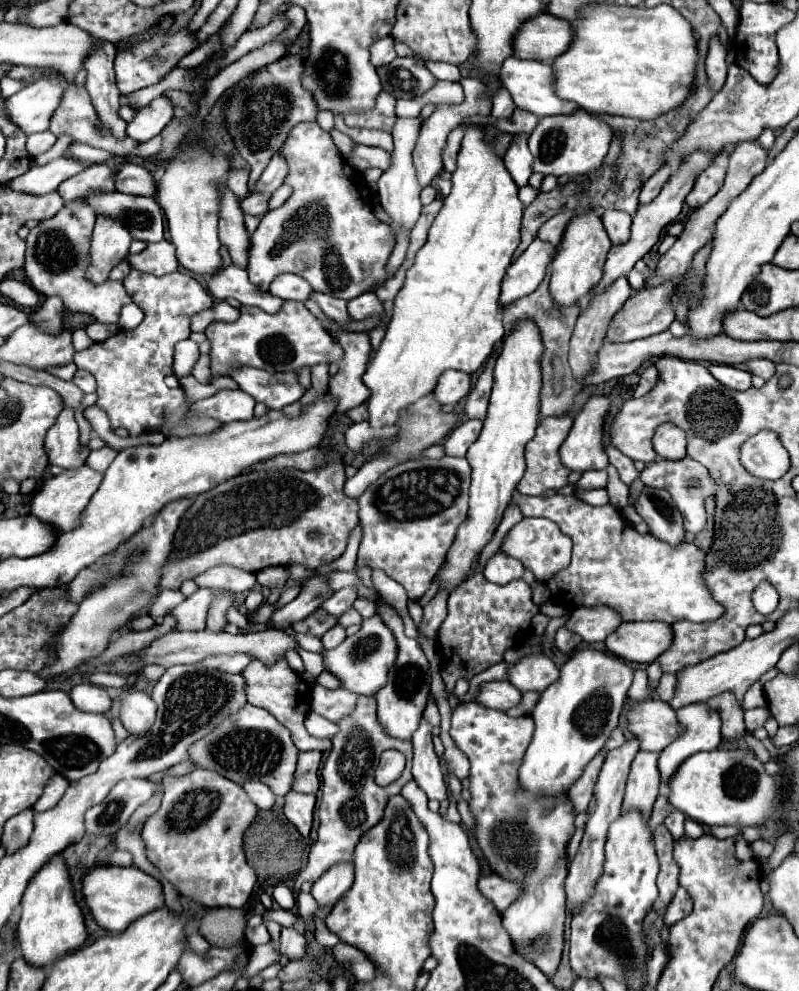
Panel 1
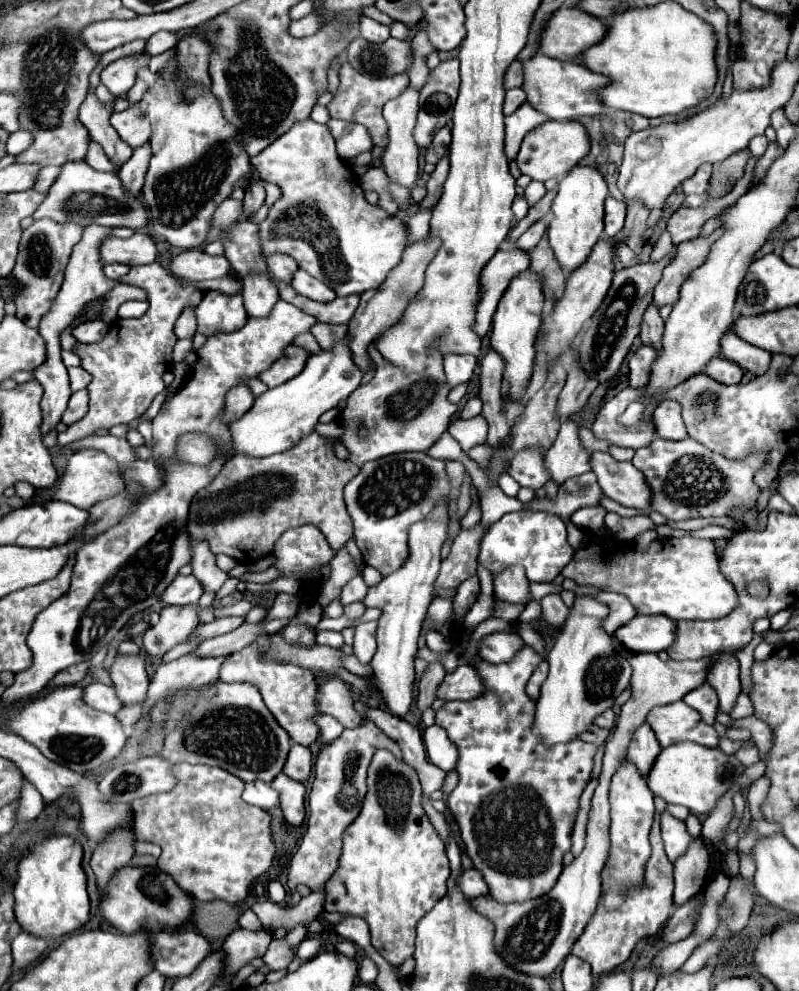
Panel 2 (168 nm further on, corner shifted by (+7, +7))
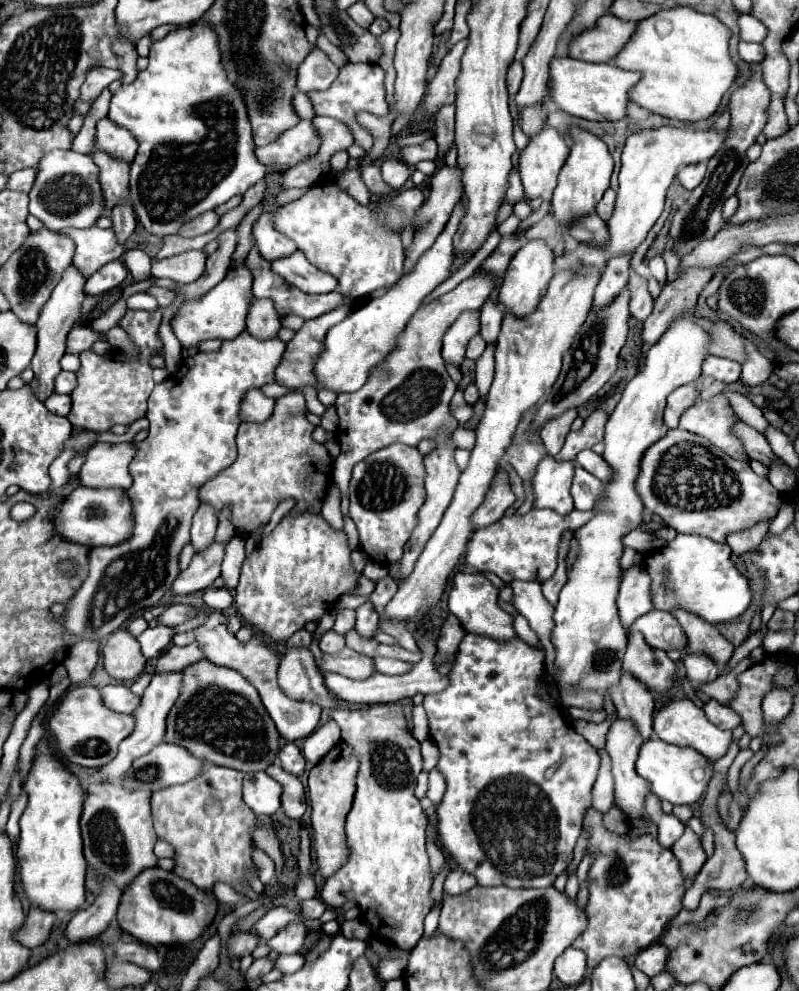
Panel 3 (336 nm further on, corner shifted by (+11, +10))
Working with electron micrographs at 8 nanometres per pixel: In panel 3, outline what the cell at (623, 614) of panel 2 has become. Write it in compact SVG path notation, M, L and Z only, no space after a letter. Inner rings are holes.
M634 566L634 568L626 570L626 576L622 578L618 600L616 600L624 628L630 628L630 624L636 618L654 610L650 584L652 584L652 580L642 566Z

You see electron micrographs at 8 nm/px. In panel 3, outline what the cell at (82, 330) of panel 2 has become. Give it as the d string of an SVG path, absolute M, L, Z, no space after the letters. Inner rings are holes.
M74 326L66 338L66 352L68 354L80 354L92 348L96 340L102 340L104 334L94 332L90 326Z

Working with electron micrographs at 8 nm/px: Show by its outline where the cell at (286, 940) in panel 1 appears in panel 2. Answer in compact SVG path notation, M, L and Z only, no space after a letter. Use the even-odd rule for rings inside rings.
M272 939L266 955L262 957L266 961L266 965L272 969L272 971L278 971L278 969L286 969L288 963L296 957L296 951L294 947L286 941L286 939Z

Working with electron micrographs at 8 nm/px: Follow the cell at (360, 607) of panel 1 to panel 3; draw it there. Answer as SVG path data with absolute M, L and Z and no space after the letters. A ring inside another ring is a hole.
M338 610L338 614L336 614L336 624L334 624L334 632L338 632L338 634L346 634L346 632L350 632L352 628L354 628L354 610Z

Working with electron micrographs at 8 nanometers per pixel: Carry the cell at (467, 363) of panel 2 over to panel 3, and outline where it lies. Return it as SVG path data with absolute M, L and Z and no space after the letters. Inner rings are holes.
M462 312L460 318L444 334L442 356L446 362L458 366L464 360L466 344L480 332L480 312Z

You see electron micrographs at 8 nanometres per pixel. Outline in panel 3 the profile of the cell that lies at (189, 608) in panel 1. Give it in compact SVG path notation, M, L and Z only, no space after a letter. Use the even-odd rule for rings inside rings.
M154 626L154 628L148 628L144 630L140 636L138 636L138 642L142 644L142 654L152 660L156 656L160 656L168 644L172 642L172 636L174 636L174 630L168 628L168 626Z

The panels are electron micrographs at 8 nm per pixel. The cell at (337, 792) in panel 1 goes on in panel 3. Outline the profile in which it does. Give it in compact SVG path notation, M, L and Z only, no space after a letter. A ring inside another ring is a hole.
M344 742L336 744L312 770L308 776L308 790L310 790L310 802L312 802L312 838L314 848L318 856L318 870L322 878L330 878L336 874L346 862L348 862L348 844L346 844L346 814L350 812L352 798L356 792L356 772L358 772L358 760L352 752L352 748Z

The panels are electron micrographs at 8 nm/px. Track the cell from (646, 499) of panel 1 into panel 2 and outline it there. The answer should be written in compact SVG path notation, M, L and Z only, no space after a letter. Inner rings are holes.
M592 453L592 471L610 499L634 509L652 507L652 489L648 487L644 473L632 463L620 463L608 453Z

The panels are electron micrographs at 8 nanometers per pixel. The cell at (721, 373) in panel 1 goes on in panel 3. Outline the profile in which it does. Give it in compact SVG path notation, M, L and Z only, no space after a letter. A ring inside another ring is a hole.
M706 356L702 362L702 374L720 382L736 382L740 378L740 364L730 358Z

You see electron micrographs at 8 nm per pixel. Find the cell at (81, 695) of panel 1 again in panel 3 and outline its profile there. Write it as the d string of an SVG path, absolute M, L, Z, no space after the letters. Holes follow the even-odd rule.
M110 684L102 688L100 694L104 696L104 704L108 704L108 708L122 714L134 714L134 710L140 706L140 696L136 696L124 684Z

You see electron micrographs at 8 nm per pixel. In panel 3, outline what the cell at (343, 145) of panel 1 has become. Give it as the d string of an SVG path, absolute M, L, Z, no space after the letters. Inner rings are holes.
M296 92L294 98L292 98L292 108L294 112L302 118L302 120L312 120L316 114L314 114L314 108L308 100L308 96L304 92Z

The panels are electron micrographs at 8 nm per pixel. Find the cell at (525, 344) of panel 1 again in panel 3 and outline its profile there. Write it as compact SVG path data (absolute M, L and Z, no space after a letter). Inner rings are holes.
M530 240L514 254L514 258L504 274L504 282L502 282L498 300L510 312L516 312L518 316L526 316L528 312L532 312L532 308L536 308L540 298L544 296L552 276L554 276L554 254L552 254L550 246L544 240Z

